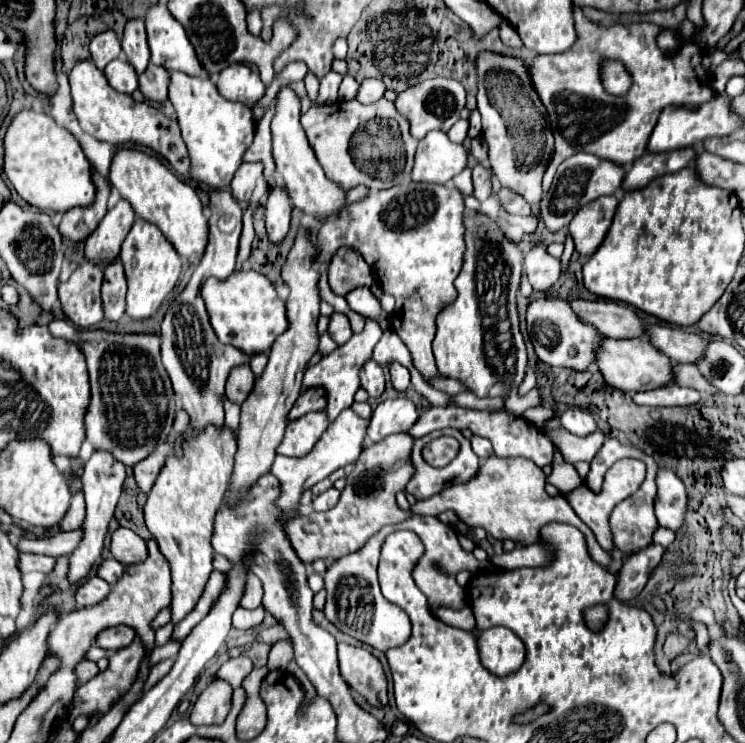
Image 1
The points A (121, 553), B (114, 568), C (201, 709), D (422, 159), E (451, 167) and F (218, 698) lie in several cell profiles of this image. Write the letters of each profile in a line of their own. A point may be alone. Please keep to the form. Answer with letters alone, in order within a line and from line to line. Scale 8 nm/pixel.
A
B
C F
D E

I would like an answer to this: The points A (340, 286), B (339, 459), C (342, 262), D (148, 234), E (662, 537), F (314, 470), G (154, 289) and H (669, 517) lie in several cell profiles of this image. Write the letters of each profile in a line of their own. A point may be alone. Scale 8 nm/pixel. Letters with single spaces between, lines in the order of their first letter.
A C
B F
D G
E
H

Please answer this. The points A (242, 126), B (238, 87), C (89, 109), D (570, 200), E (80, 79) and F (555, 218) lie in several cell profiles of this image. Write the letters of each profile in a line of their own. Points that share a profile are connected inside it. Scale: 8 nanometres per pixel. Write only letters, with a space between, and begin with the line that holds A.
A
B
C E
D F

